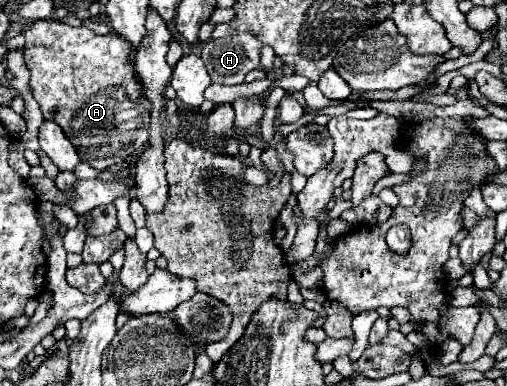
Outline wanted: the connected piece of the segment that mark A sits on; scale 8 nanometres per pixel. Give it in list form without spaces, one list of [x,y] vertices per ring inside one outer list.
[[[36,20],[26,28],[24,36],[24,62],[30,70],[32,96],[40,104],[44,118],[56,122],[66,132],[82,162],[96,170],[106,170],[132,158],[148,144],[152,104],[144,96],[140,76],[132,64],[132,48],[124,38],[116,32],[102,36],[86,26],[70,27],[58,20]]]

